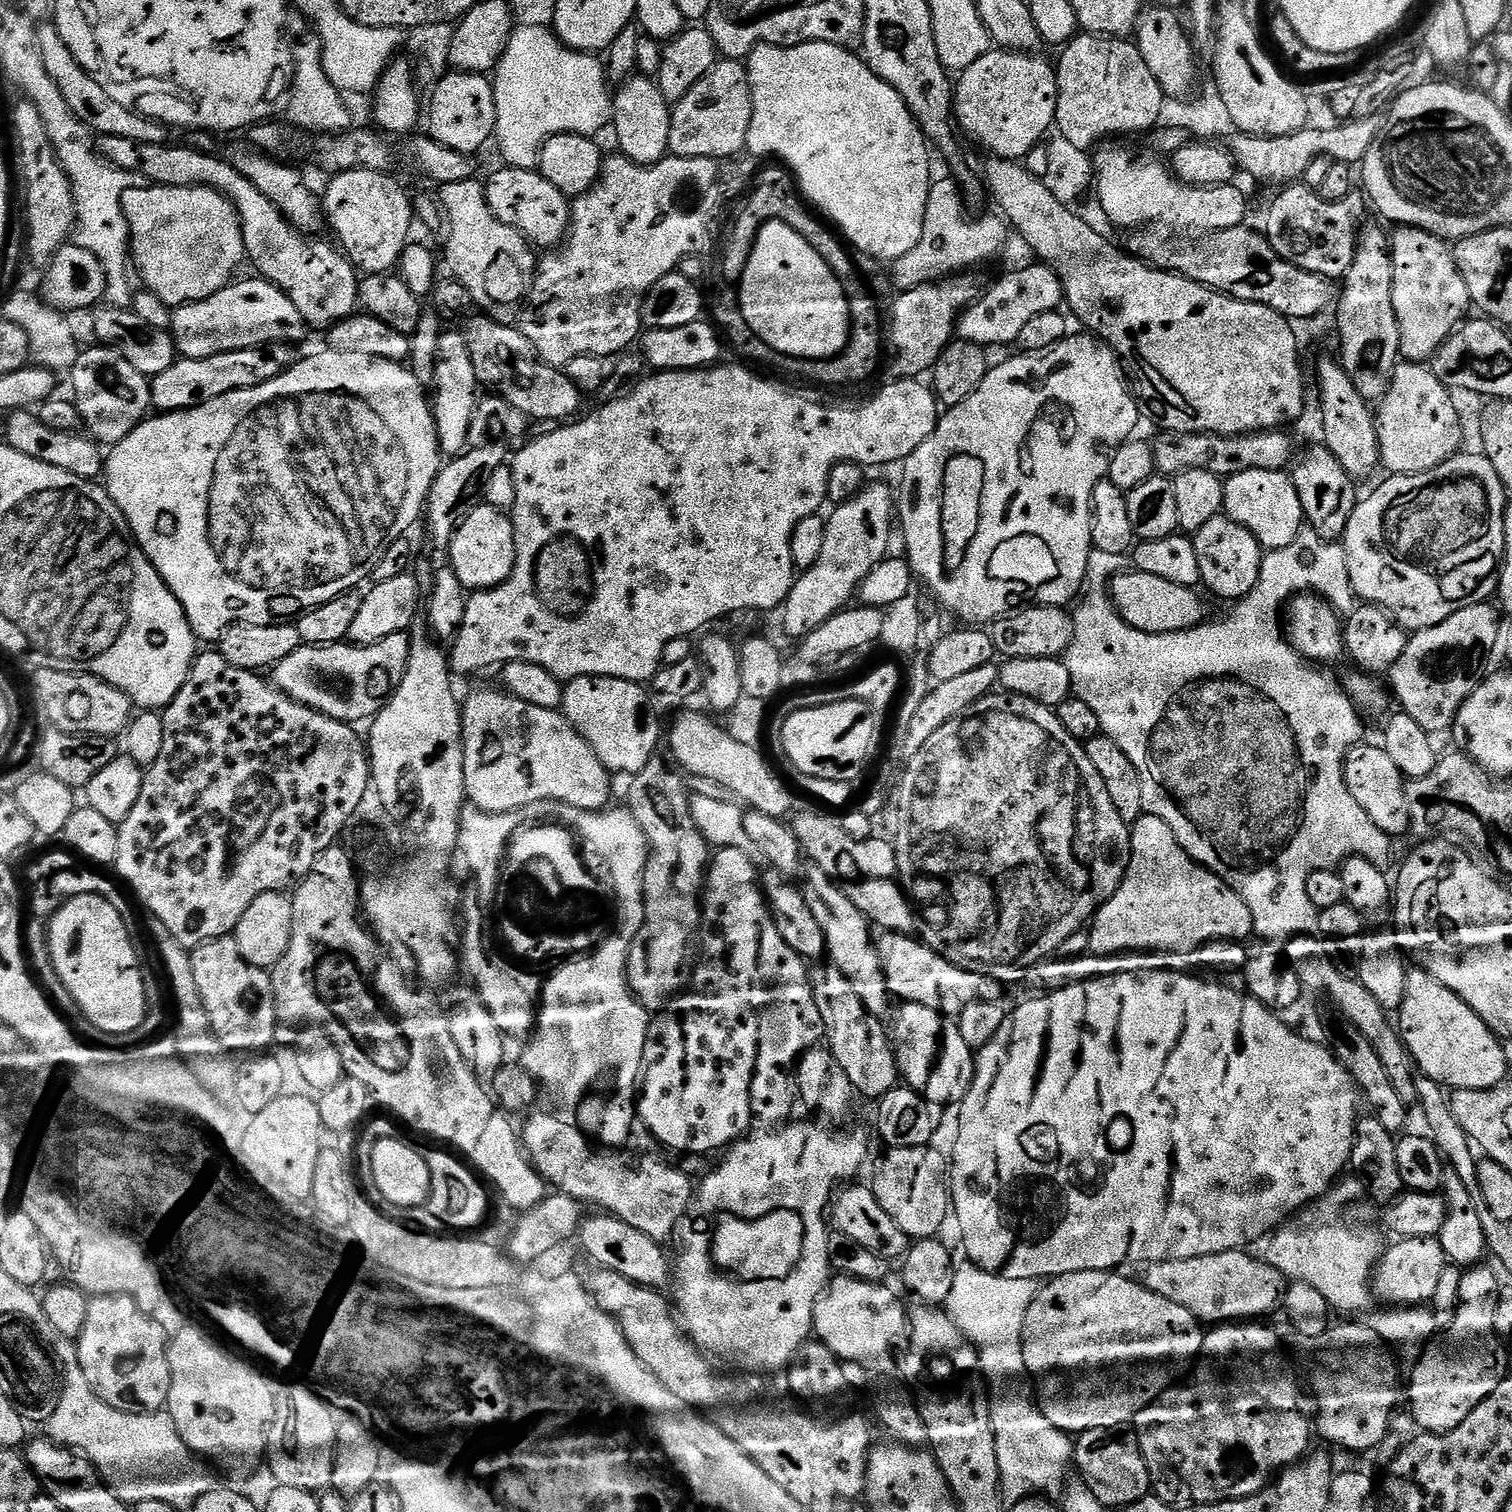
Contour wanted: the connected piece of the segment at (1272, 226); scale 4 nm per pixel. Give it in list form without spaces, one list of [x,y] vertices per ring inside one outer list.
[[[1294,182],[1279,191],[1268,210],[1264,235],[1283,260],[1324,279],[1343,279],[1353,264],[1357,238],[1367,219],[1367,199],[1353,190],[1346,198],[1327,200],[1303,184]]]

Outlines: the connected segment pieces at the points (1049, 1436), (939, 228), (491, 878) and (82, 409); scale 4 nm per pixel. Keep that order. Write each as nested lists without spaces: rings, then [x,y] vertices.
[[[964,1262],[964,1264],[961,1263],[959,1265],[959,1267],[957,1267],[957,1269],[956,1269],[956,1273],[954,1274],[954,1287],[950,1290],[950,1298],[948,1299],[948,1303],[946,1305],[946,1311],[947,1311],[948,1315],[952,1317],[952,1321],[956,1325],[958,1325],[958,1327],[960,1329],[962,1329],[962,1331],[964,1331],[964,1337],[966,1337],[967,1340],[969,1340],[969,1342],[971,1342],[972,1345],[976,1348],[976,1352],[980,1356],[980,1370],[981,1370],[981,1372],[984,1373],[985,1381],[990,1382],[990,1392],[991,1392],[990,1407],[992,1410],[992,1429],[994,1430],[994,1434],[996,1435],[996,1449],[998,1450],[998,1470],[1000,1471],[1000,1491],[1002,1493],[1003,1499],[1005,1501],[1007,1501],[1007,1503],[1009,1505],[1016,1504],[1019,1502],[1019,1500],[1026,1500],[1029,1498],[1056,1498],[1056,1497],[1059,1497],[1061,1495],[1061,1493],[1063,1493],[1063,1491],[1066,1487],[1066,1481],[1069,1479],[1069,1476],[1070,1476],[1070,1473],[1068,1473],[1068,1468],[1069,1468],[1069,1472],[1070,1472],[1070,1465],[1073,1463],[1073,1460],[1074,1460],[1074,1440],[1073,1440],[1073,1437],[1071,1435],[1069,1435],[1069,1433],[1063,1432],[1062,1430],[1058,1430],[1055,1426],[1053,1426],[1052,1423],[1050,1423],[1050,1421],[1048,1421],[1043,1416],[1043,1414],[1041,1414],[1040,1405],[1034,1399],[1033,1393],[1030,1391],[1030,1388],[1029,1388],[1030,1393],[1028,1393],[1027,1386],[1024,1384],[1019,1384],[1019,1382],[1016,1381],[1016,1379],[1018,1379],[1019,1376],[1023,1377],[1025,1375],[1024,1355],[1022,1354],[1022,1334],[1024,1333],[1024,1323],[1026,1322],[1026,1310],[1030,1310],[1030,1302],[1034,1302],[1034,1298],[1040,1292],[1041,1287],[1042,1287],[1041,1281],[1038,1281],[1038,1280],[1031,1280],[1030,1278],[1002,1278],[998,1274],[990,1274],[986,1270],[982,1270],[976,1264],[973,1264],[971,1262]]]
[[[935,179],[928,191],[926,214],[918,246],[900,260],[895,261],[890,279],[900,292],[908,292],[923,284],[971,269],[968,268],[986,258],[994,257],[1004,246],[1008,236],[1007,223],[999,216],[984,216],[970,224],[964,219],[964,199],[955,179]]]
[[[539,800],[530,806],[520,808],[517,812],[483,812],[482,809],[474,807],[471,802],[465,803],[460,819],[458,852],[461,857],[464,855],[469,870],[476,875],[474,886],[480,892],[481,901],[495,901],[496,891],[500,885],[502,861],[513,837],[525,826],[540,826],[551,821],[556,811],[558,811],[557,805],[550,800]]]
[[[116,358],[109,368],[95,372],[90,365],[77,362],[70,370],[72,376],[71,399],[80,415],[80,423],[87,435],[101,446],[122,442],[122,438],[137,428],[149,415],[152,408],[152,386],[149,377],[144,376],[130,362]]]

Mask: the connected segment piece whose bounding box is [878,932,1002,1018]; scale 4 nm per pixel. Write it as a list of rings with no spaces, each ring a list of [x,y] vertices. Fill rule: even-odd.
[[[884,932],[878,940],[882,970],[886,974],[888,991],[897,1001],[921,1004],[949,1018],[959,1017],[970,1002],[994,1002],[1001,999],[1000,980],[959,968],[929,948],[915,935],[903,936],[900,932]]]

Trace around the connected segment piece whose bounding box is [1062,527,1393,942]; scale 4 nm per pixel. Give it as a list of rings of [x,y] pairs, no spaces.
[[[1305,527],[1294,542],[1285,548],[1273,548],[1265,555],[1260,571],[1260,581],[1250,590],[1250,594],[1235,605],[1232,616],[1225,618],[1221,624],[1205,622],[1196,628],[1187,628],[1184,632],[1167,632],[1166,634],[1150,634],[1142,630],[1134,630],[1116,613],[1110,595],[1110,581],[1113,576],[1125,571],[1125,557],[1118,554],[1102,554],[1093,551],[1088,559],[1088,579],[1090,587],[1086,595],[1079,601],[1080,609],[1072,616],[1074,634],[1072,641],[1062,657],[1066,670],[1070,670],[1070,682],[1075,696],[1098,714],[1098,722],[1103,735],[1109,736],[1138,766],[1138,774],[1142,778],[1142,802],[1145,813],[1162,818],[1170,830],[1174,830],[1174,838],[1183,848],[1198,861],[1203,868],[1209,868],[1218,878],[1222,878],[1250,906],[1252,930],[1264,940],[1280,940],[1287,942],[1293,936],[1306,936],[1317,931],[1316,923],[1319,911],[1310,902],[1310,894],[1306,894],[1306,878],[1312,872],[1323,868],[1335,869],[1350,856],[1364,856],[1374,866],[1387,869],[1392,860],[1393,841],[1366,815],[1366,810],[1358,806],[1358,801],[1346,784],[1344,777],[1344,759],[1354,745],[1365,739],[1364,724],[1360,721],[1361,709],[1352,701],[1343,687],[1340,688],[1327,676],[1327,671],[1313,666],[1292,647],[1285,629],[1282,627],[1281,609],[1291,601],[1292,597],[1301,594],[1315,594],[1324,597],[1337,612],[1350,614],[1358,607],[1358,597],[1350,582],[1350,570],[1346,562],[1346,550],[1343,543],[1327,540],[1316,533],[1313,528]]]

